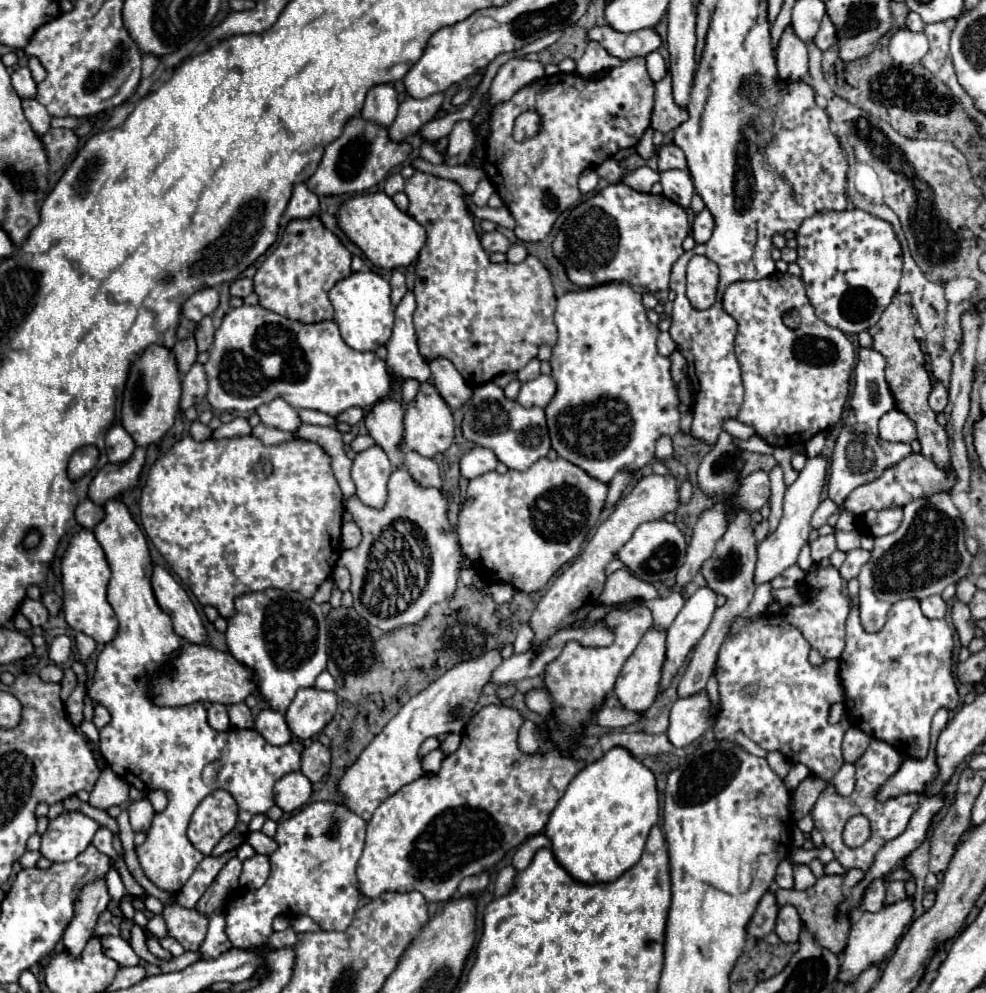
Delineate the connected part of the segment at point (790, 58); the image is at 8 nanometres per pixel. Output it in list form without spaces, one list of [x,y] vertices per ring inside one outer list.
[[[788,26],[780,38],[776,52],[778,78],[784,82],[800,82],[808,74],[808,50],[806,44],[796,38],[792,28]]]

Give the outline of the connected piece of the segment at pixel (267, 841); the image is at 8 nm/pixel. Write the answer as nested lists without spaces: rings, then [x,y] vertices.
[[[250,832],[248,838],[246,838],[246,842],[252,844],[252,848],[254,848],[258,854],[266,854],[266,856],[270,856],[270,854],[276,850],[276,846],[278,846],[272,838],[268,838],[268,836],[262,834],[262,832]]]

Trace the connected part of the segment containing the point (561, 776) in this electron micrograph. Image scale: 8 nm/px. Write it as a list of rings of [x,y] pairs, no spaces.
[[[504,704],[484,706],[464,728],[460,748],[444,758],[436,774],[424,774],[416,782],[402,786],[376,808],[366,824],[366,844],[358,860],[360,894],[378,898],[384,892],[416,890],[426,902],[446,902],[452,898],[462,878],[492,870],[504,854],[544,830],[550,812],[562,798],[570,780],[580,772],[580,766],[550,738],[546,738],[534,754],[522,752],[518,748],[522,724],[524,718]]]

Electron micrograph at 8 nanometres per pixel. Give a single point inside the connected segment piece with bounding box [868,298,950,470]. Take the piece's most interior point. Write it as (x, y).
(893, 334)

